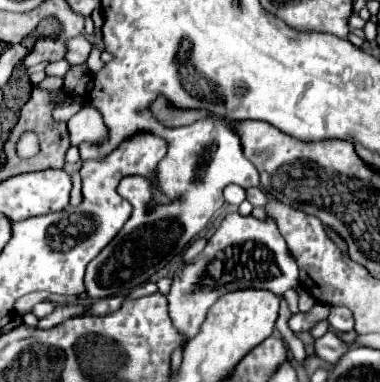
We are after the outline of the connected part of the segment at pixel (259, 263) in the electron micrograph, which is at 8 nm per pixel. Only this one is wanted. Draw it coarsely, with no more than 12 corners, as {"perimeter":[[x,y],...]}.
{"perimeter":[[230,213],[168,293],[190,341],[226,293],[298,285],[274,219]]}

